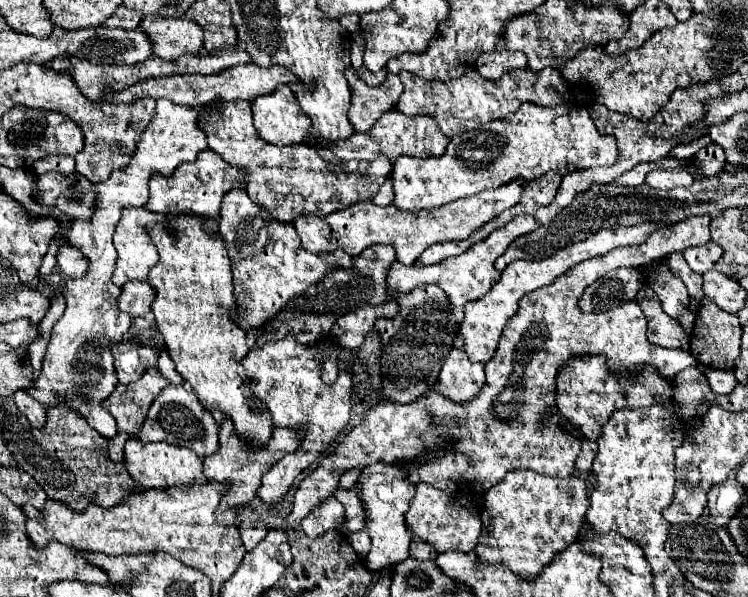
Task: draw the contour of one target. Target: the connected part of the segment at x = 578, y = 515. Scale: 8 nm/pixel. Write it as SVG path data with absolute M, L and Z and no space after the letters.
M531 470L507 472L487 494L481 510L483 532L475 554L483 564L503 564L523 580L535 580L539 572L577 539L589 508L585 482L577 476L563 480Z

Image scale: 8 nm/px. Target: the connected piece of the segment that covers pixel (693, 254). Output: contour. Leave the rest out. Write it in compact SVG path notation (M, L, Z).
M715 242L697 246L697 248L687 248L683 252L691 270L699 272L699 274L705 274L707 270L711 270L715 266L715 262L721 258L721 254L723 254L723 248L719 248L719 244L715 244Z

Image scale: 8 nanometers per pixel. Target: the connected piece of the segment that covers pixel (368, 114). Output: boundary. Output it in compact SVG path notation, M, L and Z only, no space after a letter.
M349 68L345 72L345 76L351 86L351 94L353 94L349 120L355 128L355 132L367 132L381 118L383 112L391 110L397 104L401 92L403 92L403 84L397 74L387 74L385 82L375 88L371 88L363 80L359 80L353 68Z

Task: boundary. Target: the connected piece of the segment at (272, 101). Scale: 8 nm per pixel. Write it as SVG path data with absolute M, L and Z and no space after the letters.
M279 86L273 94L255 98L251 112L257 134L279 148L301 144L311 130L311 120L299 108L289 86Z

